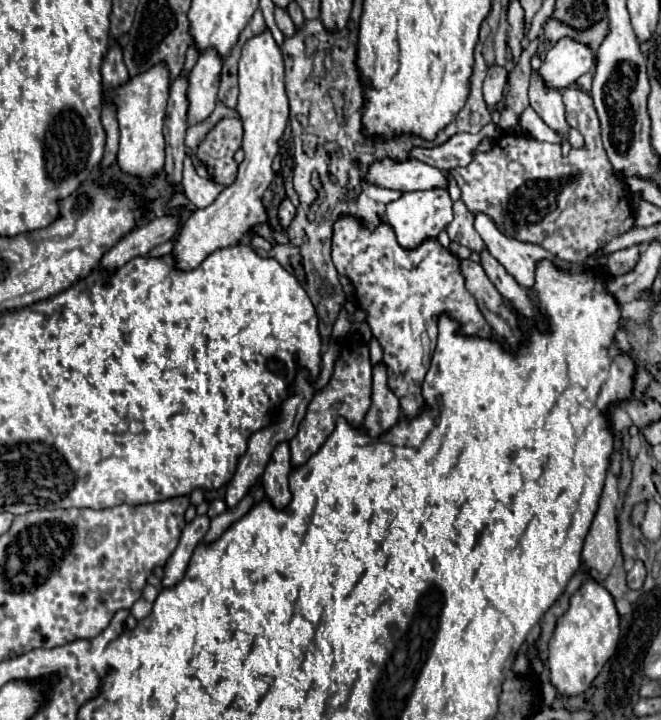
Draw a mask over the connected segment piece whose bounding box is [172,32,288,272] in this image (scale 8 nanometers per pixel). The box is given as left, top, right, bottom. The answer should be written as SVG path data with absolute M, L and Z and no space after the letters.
M270 32L250 38L242 48L240 68L238 68L240 96L238 114L244 122L244 162L238 168L238 178L232 186L220 192L220 196L206 208L194 210L188 220L180 226L174 238L172 258L178 270L198 268L214 250L238 244L248 230L256 224L268 222L268 210L264 208L264 192L274 180L272 158L278 152L278 140L288 124L288 96L284 92L284 60Z

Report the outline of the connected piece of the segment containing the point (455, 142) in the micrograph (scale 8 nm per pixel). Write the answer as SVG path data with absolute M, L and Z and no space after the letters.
M490 122L478 134L456 134L438 148L414 148L412 156L434 168L450 172L458 166L468 166L474 160L474 152L478 144L484 138L491 138L495 130L493 122Z

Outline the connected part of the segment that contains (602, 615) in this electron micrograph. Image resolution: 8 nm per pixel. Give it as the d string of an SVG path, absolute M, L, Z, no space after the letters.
M590 580L580 586L570 598L568 610L558 618L552 638L548 642L548 668L550 682L560 696L580 696L584 694L592 680L602 672L604 664L612 658L618 646L620 626L614 598L598 582Z

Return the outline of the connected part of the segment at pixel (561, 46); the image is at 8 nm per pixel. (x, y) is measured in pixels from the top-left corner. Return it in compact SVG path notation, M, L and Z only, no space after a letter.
M562 38L548 50L542 66L538 68L538 76L550 90L564 90L576 84L582 74L592 72L592 68L590 48L576 40Z

